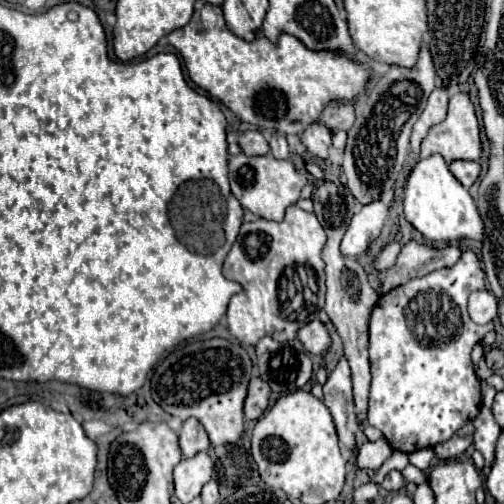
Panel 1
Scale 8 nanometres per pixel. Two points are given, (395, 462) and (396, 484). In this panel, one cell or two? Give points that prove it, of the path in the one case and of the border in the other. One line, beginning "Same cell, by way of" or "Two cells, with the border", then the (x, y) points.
Two cells, with the border (380, 486), (383, 478), (391, 470), (402, 472)

